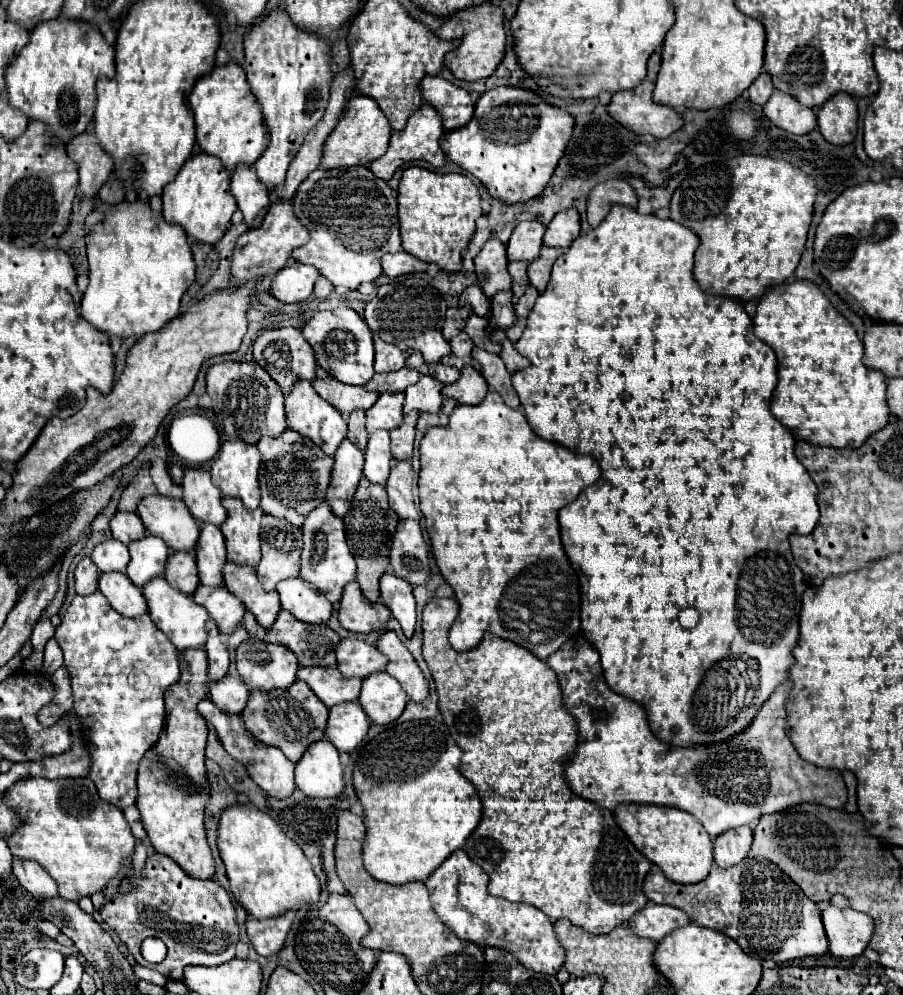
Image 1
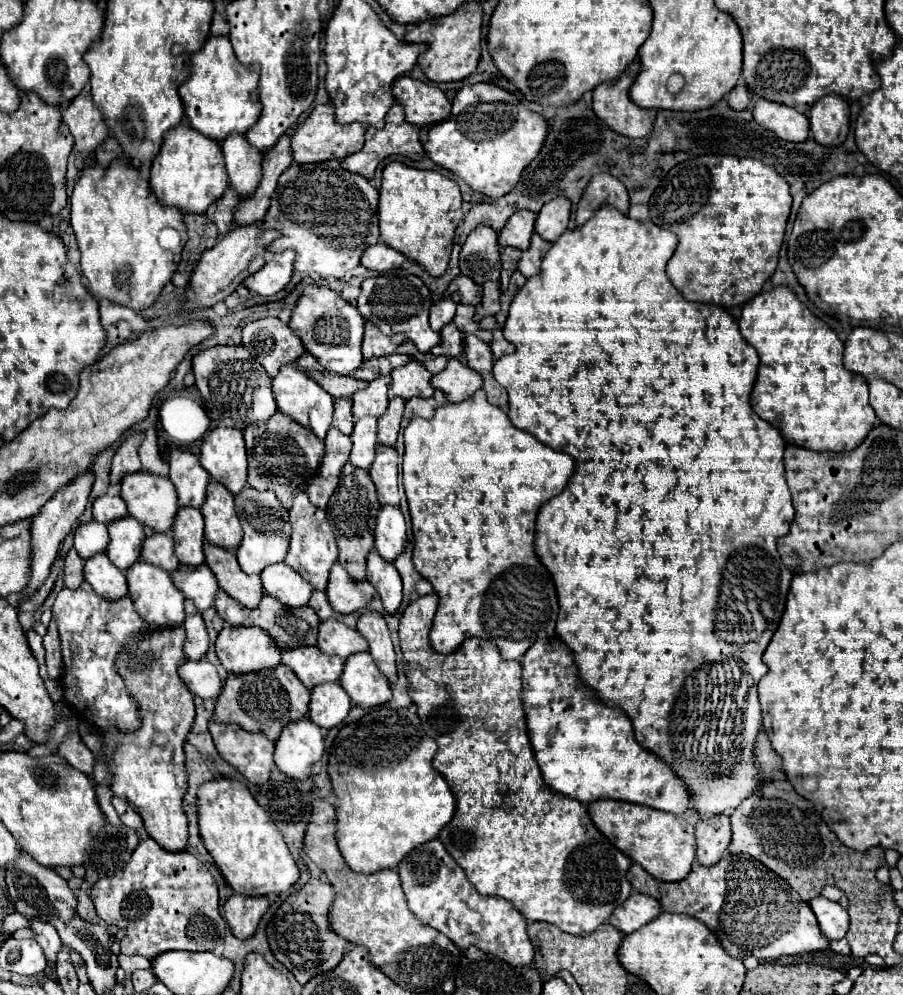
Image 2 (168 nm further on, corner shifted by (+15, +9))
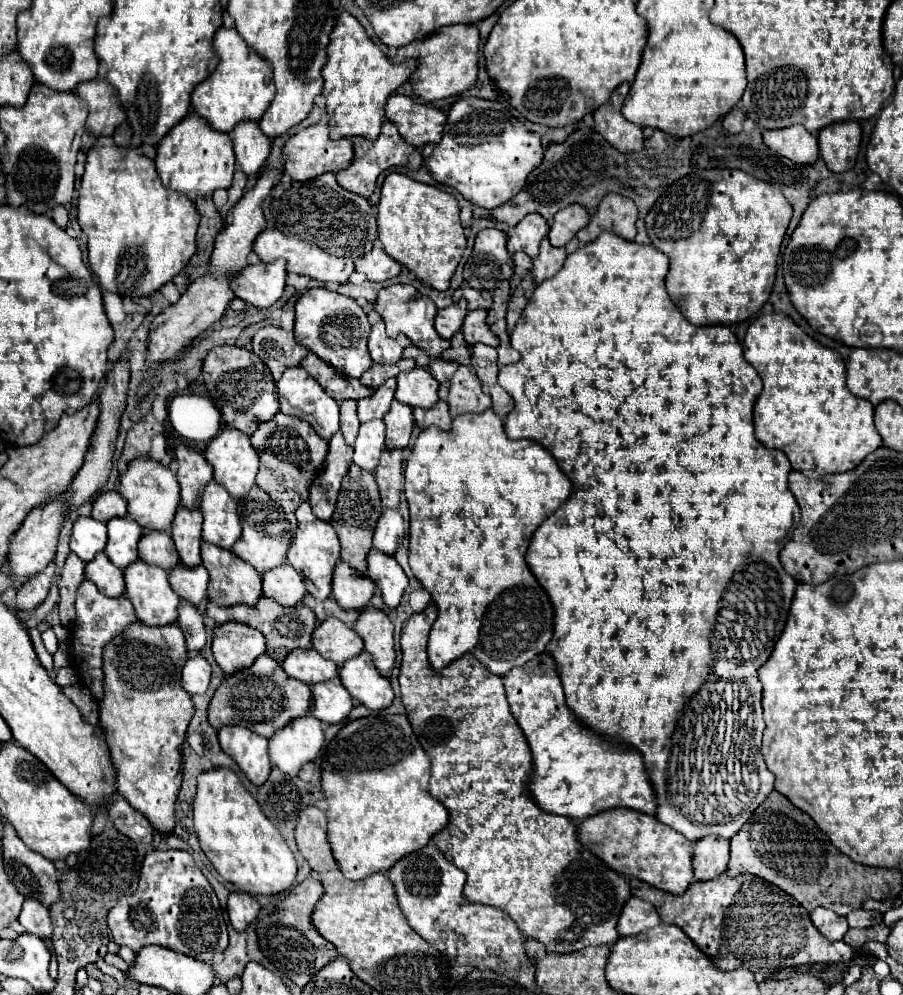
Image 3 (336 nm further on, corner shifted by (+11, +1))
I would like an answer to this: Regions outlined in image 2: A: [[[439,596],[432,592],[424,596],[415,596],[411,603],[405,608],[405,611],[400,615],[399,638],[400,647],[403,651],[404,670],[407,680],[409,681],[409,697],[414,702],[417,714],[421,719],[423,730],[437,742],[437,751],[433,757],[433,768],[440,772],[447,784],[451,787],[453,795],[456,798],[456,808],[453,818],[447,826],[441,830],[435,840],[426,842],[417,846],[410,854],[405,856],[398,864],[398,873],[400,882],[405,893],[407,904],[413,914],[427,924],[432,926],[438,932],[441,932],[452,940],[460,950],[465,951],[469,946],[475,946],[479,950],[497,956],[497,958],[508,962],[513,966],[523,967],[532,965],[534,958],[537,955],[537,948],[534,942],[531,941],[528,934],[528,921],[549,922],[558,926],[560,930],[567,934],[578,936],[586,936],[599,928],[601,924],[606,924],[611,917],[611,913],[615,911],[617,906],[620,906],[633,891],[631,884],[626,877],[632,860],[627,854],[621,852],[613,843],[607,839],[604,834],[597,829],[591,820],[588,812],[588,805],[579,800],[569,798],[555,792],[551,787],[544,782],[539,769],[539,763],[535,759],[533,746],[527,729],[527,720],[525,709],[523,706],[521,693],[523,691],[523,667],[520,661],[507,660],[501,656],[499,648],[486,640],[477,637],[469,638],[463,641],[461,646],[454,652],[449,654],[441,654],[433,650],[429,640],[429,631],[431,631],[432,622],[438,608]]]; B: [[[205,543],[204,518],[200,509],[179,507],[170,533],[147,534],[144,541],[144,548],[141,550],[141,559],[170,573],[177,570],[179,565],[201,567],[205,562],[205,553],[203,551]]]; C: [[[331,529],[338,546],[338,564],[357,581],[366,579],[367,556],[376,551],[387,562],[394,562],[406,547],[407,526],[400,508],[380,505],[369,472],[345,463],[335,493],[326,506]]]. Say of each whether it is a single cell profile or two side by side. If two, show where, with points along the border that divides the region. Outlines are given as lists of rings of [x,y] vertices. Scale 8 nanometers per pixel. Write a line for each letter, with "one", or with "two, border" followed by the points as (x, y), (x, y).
A: two, border (438, 836), (440, 842), (462, 869), (468, 881), (480, 893), (504, 897), (528, 920)
B: two, border (171, 532), (174, 542), (174, 555), (180, 564)
C: two, border (382, 506), (376, 513), (373, 528), (374, 550)

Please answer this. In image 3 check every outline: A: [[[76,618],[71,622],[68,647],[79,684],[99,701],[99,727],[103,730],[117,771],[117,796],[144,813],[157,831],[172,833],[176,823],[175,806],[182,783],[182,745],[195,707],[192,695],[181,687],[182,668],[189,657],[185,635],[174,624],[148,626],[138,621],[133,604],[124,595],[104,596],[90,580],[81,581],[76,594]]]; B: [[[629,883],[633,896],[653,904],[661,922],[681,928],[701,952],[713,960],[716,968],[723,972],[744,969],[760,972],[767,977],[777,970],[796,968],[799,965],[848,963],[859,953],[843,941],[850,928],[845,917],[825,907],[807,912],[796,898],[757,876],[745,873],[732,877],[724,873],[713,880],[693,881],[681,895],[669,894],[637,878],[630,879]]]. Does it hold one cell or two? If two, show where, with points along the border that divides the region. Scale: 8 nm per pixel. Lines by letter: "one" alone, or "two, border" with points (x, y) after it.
A: two, border (138, 621), (134, 621), (125, 627), (102, 650), (103, 696), (100, 701)
B: two, border (810, 912), (810, 922), (821, 934), (830, 941), (842, 940)

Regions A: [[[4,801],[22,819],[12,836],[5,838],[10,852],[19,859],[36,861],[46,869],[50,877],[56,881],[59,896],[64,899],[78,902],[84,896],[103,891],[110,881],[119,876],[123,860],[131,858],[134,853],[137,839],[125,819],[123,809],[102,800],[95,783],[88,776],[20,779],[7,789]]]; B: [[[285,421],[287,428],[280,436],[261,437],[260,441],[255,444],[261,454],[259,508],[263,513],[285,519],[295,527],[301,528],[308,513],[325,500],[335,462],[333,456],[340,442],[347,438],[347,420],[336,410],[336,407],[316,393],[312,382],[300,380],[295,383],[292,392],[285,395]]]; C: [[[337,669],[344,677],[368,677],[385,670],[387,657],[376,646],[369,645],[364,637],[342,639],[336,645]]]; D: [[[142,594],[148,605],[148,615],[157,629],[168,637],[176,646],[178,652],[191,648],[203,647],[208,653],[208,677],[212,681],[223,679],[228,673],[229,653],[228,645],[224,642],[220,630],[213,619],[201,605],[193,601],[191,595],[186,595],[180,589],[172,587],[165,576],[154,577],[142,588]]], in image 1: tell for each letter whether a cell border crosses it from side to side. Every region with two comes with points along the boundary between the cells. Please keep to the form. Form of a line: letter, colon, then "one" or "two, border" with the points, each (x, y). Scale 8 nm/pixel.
A: one
B: two, border (287, 428), (292, 428), (307, 436), (332, 456)
C: one
D: two, border (208, 617), (204, 623), (206, 631), (205, 647)

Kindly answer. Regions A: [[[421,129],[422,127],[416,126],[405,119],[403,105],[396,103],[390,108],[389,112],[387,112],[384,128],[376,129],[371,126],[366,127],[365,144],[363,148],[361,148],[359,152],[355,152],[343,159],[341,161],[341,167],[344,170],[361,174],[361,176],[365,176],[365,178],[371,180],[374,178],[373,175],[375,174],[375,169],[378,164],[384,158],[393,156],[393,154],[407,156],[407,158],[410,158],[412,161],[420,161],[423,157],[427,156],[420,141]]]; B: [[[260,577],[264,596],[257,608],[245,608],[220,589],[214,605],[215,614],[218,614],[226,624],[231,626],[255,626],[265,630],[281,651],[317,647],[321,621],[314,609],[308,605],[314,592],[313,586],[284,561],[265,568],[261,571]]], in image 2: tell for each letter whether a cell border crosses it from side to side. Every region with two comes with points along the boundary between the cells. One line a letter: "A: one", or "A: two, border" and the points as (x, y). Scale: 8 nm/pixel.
A: one
B: two, border (264, 593), (269, 593), (290, 607), (308, 605)

